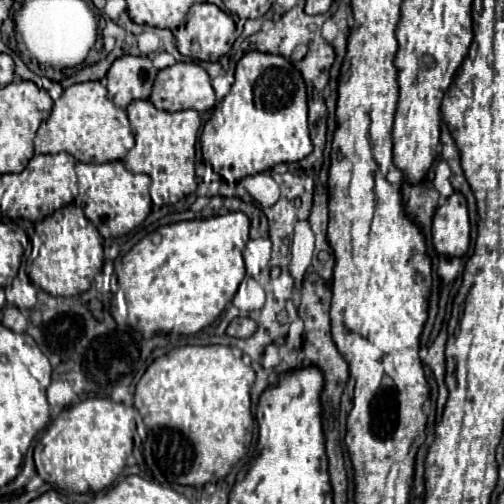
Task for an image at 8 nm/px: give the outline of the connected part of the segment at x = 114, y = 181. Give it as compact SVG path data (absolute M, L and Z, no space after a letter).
M77 160L74 164L74 172L76 172L78 192L74 194L74 200L70 204L84 207L86 218L100 230L104 238L118 238L128 234L138 224L142 224L144 218L150 214L152 200L148 188L151 179L146 174L132 174L124 168L122 162L82 164Z

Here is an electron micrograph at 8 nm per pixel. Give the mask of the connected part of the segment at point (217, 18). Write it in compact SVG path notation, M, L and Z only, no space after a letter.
M210 2L194 4L186 16L186 24L176 30L176 46L180 54L202 62L216 62L220 56L224 56L231 49L237 38L234 20L224 10L220 10Z

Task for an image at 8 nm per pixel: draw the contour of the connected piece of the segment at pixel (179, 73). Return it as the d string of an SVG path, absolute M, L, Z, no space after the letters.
M176 62L158 72L150 102L158 110L204 112L216 104L208 72L196 62Z

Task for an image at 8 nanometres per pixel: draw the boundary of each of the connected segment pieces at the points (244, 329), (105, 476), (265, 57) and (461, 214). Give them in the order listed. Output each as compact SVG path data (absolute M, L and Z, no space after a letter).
M238 316L234 318L230 324L228 324L228 330L226 334L228 336L236 336L236 338L248 338L256 332L256 322L246 318L246 316Z
M88 398L62 410L34 446L38 476L60 490L74 490L78 494L108 488L120 476L126 458L132 454L137 433L134 414L138 412L133 406L112 402L108 398Z
M248 52L236 64L236 82L230 94L216 104L212 118L206 122L200 148L204 162L212 164L214 172L226 182L240 182L244 176L268 172L280 162L296 162L312 152L312 142L308 136L308 104L306 86L300 72L282 56L266 52Z
M454 192L442 206L436 208L432 224L432 244L438 256L460 258L470 248L470 220L466 198Z

